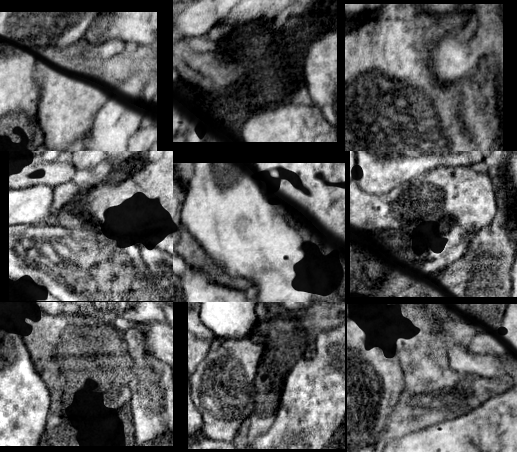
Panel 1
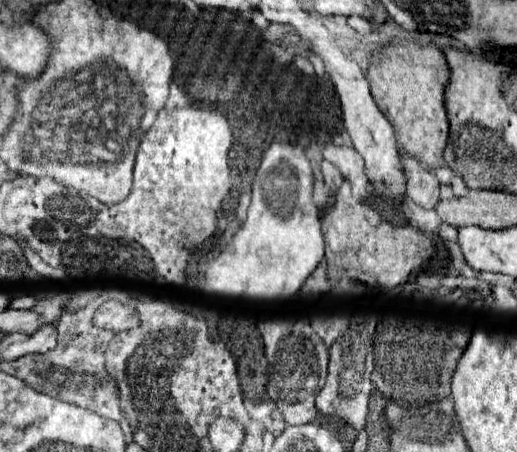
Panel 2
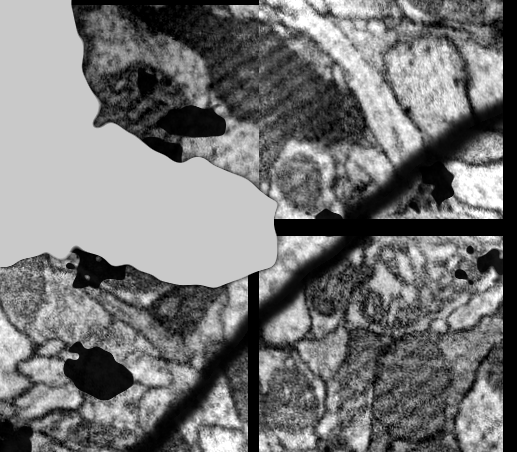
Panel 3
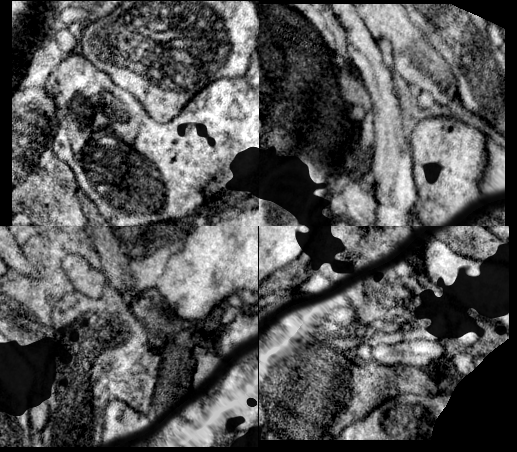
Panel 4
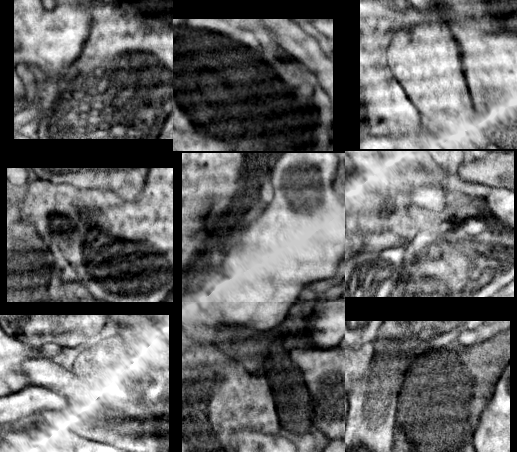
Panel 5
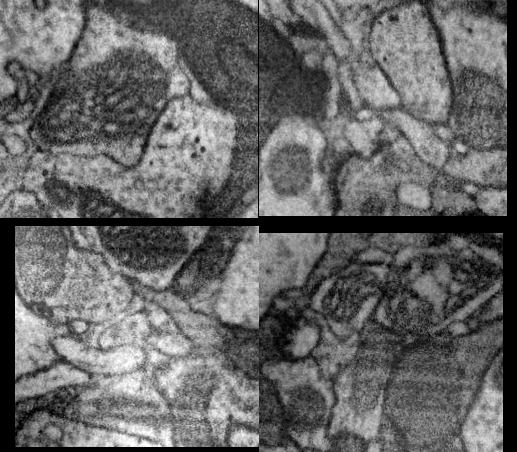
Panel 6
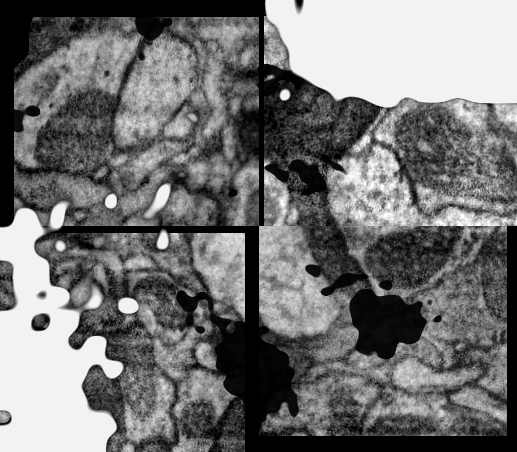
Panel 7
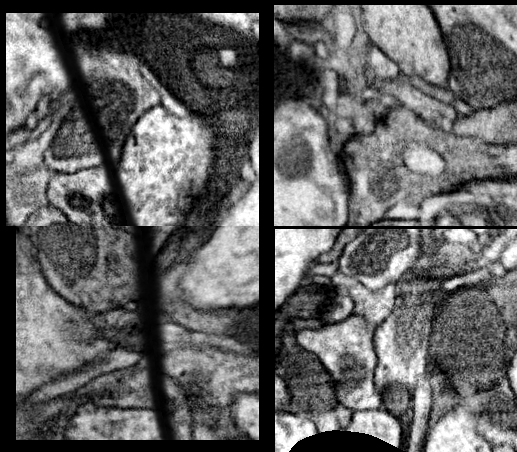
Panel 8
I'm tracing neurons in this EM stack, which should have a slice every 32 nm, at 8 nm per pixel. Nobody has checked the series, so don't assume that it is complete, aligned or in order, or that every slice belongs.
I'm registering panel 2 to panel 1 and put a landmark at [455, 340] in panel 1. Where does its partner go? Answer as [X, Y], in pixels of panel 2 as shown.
[51, 319]

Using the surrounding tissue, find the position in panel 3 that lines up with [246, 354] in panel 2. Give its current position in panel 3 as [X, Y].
[240, 373]

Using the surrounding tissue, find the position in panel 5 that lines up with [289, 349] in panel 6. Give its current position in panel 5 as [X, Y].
[319, 337]

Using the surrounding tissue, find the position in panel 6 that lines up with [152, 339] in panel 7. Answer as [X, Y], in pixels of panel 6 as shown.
[360, 331]

